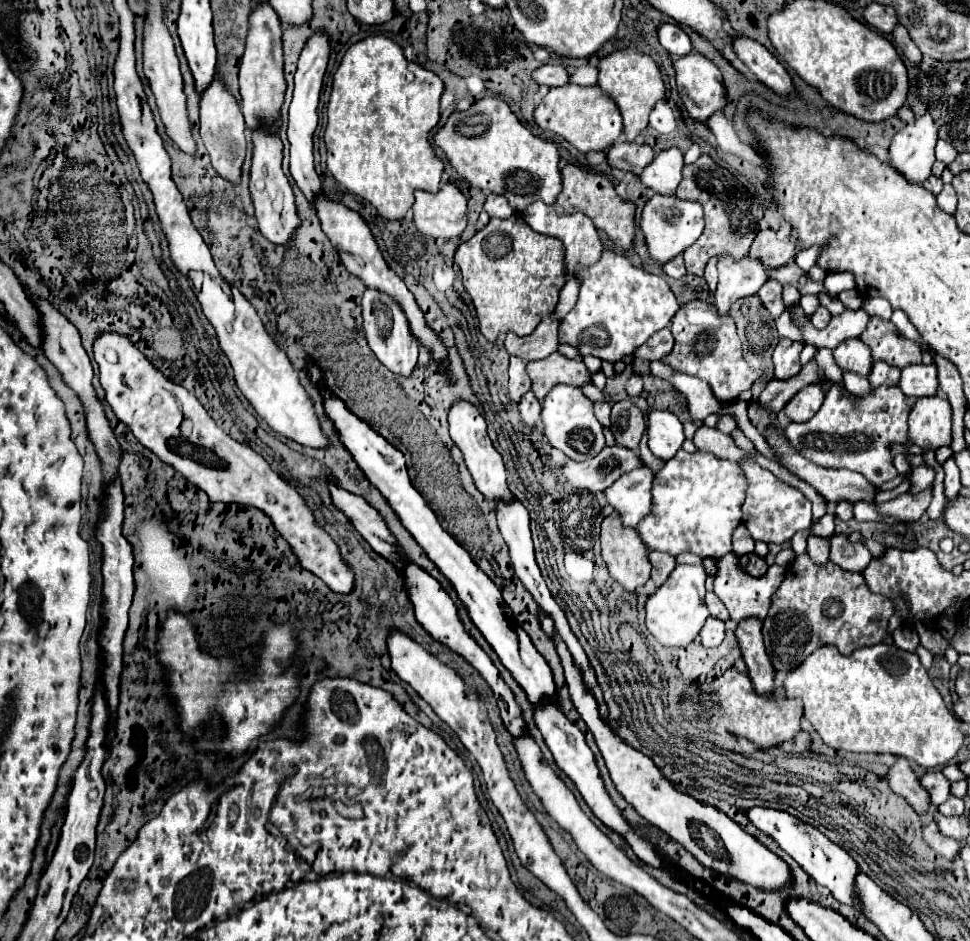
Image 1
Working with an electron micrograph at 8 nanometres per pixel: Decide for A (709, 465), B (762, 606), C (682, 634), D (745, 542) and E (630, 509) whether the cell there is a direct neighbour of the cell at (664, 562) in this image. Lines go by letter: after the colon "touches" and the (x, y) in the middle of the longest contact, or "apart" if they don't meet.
A: touches (663, 551)
B: apart
C: touches (668, 577)
D: apart
E: apart

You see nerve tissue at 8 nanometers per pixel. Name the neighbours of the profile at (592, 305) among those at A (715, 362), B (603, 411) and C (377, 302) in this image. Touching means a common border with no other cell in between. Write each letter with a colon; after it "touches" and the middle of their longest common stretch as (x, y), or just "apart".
A: touches (673, 316)
B: apart
C: apart

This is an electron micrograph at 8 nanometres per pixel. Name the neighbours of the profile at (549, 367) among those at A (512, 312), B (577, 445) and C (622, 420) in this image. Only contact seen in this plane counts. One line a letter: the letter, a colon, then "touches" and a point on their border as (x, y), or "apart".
A: apart
B: touches (559, 384)
C: apart

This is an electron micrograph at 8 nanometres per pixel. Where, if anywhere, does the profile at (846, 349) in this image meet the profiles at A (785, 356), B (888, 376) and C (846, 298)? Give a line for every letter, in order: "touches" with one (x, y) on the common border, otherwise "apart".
A: apart
B: touches (870, 368)
C: apart

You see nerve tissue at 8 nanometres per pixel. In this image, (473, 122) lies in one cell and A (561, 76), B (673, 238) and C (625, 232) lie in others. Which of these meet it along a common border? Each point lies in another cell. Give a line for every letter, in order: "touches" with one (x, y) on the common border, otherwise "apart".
A: apart
B: apart
C: touches (562, 186)

